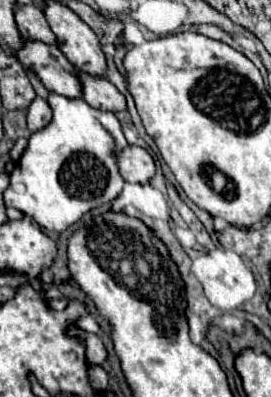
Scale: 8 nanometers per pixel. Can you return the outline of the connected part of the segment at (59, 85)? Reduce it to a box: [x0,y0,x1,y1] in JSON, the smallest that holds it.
[16,41,82,97]

